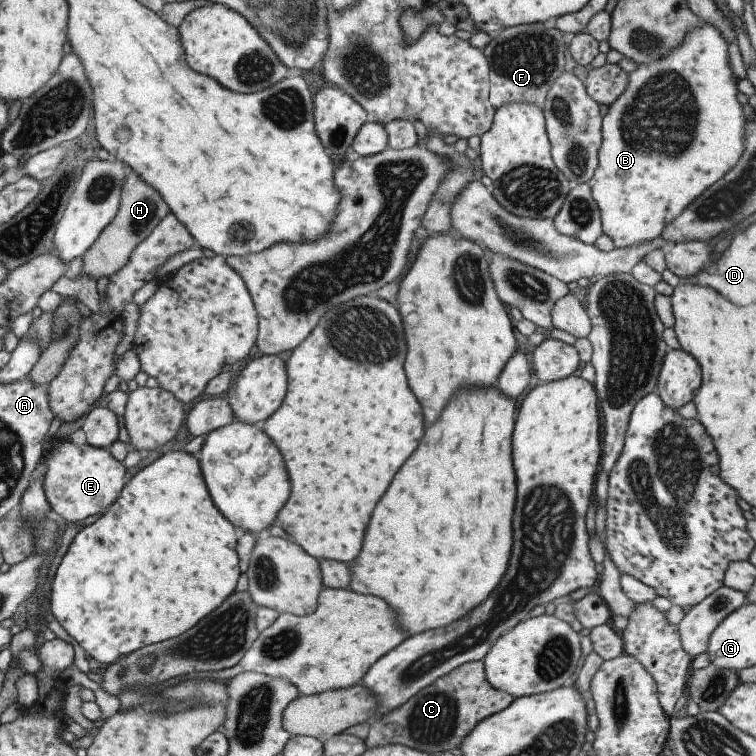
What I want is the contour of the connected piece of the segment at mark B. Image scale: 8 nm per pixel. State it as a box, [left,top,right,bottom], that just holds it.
[587,22,745,248]

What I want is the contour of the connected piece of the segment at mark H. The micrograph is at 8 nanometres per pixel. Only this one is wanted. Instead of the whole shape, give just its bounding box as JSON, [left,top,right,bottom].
[78,171,169,281]

